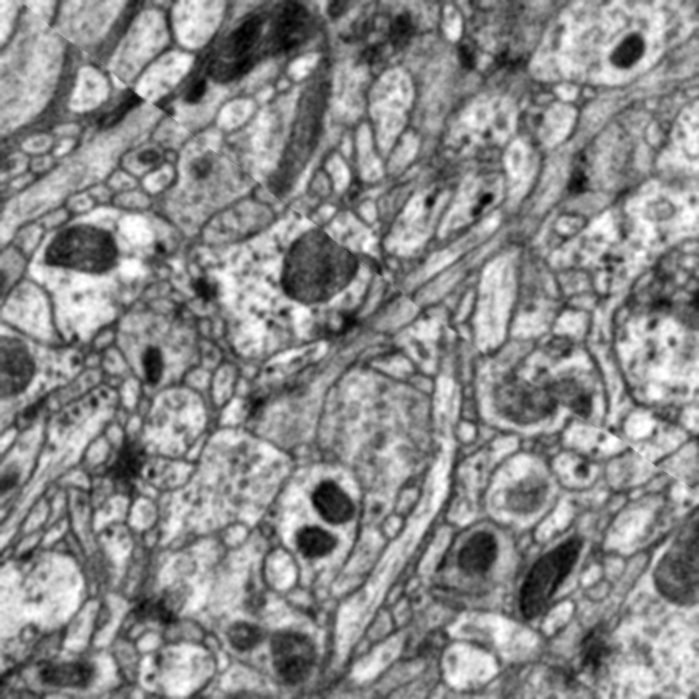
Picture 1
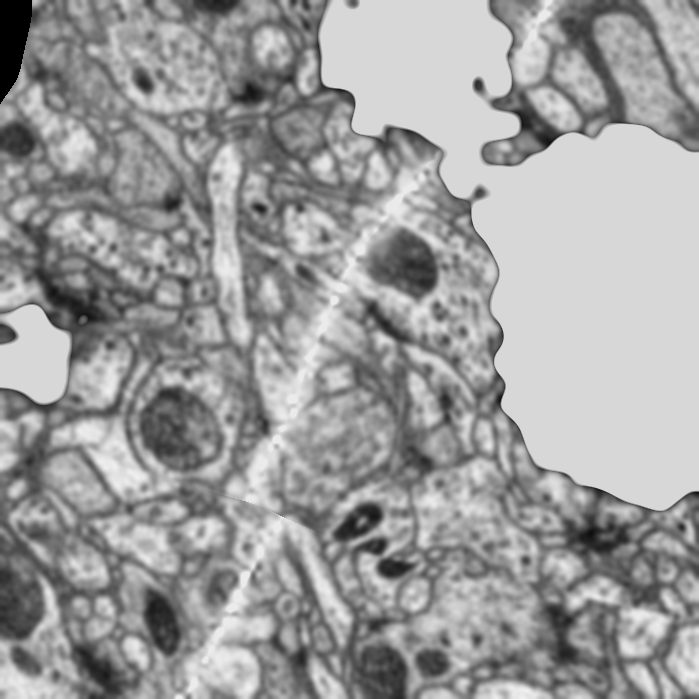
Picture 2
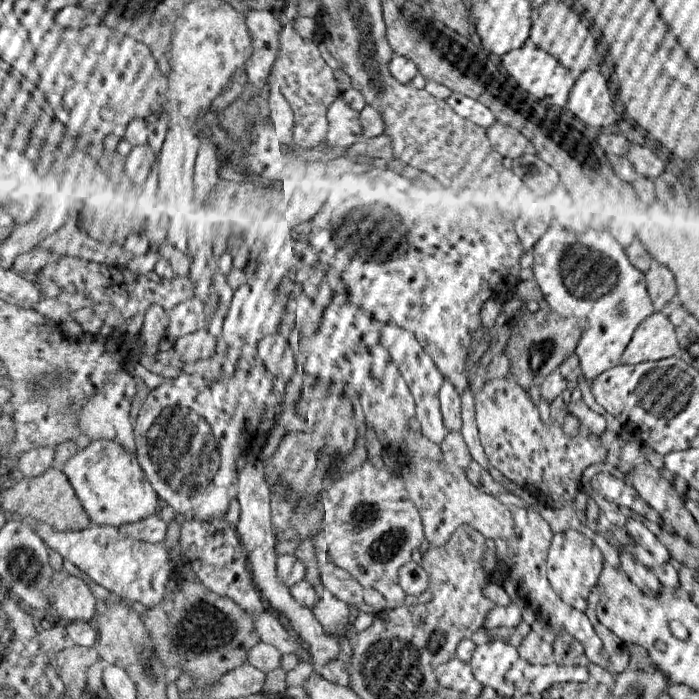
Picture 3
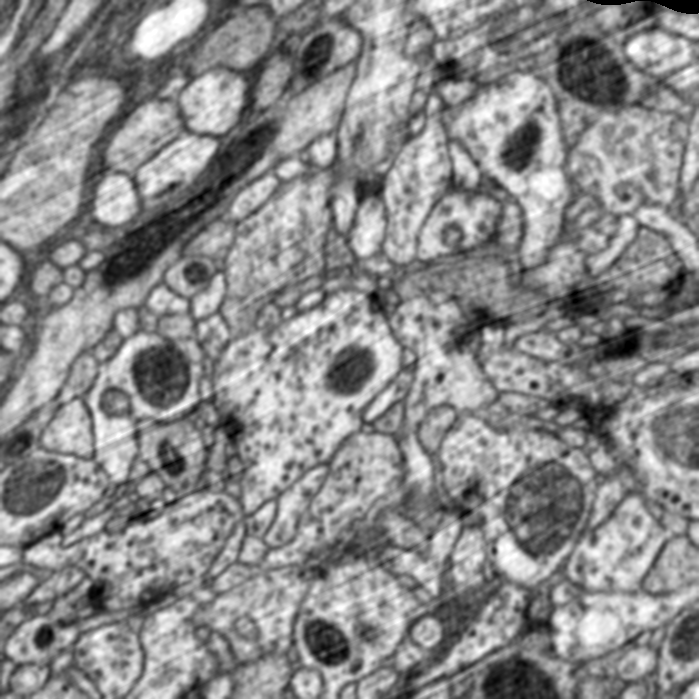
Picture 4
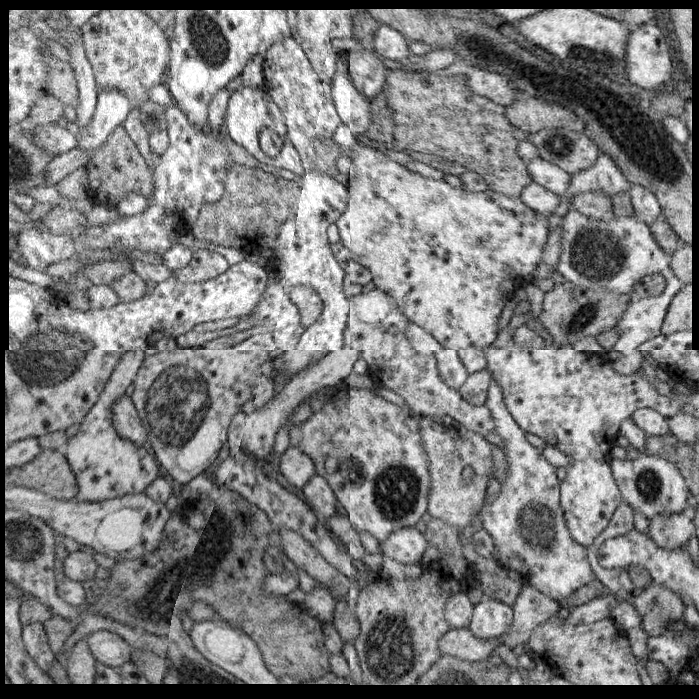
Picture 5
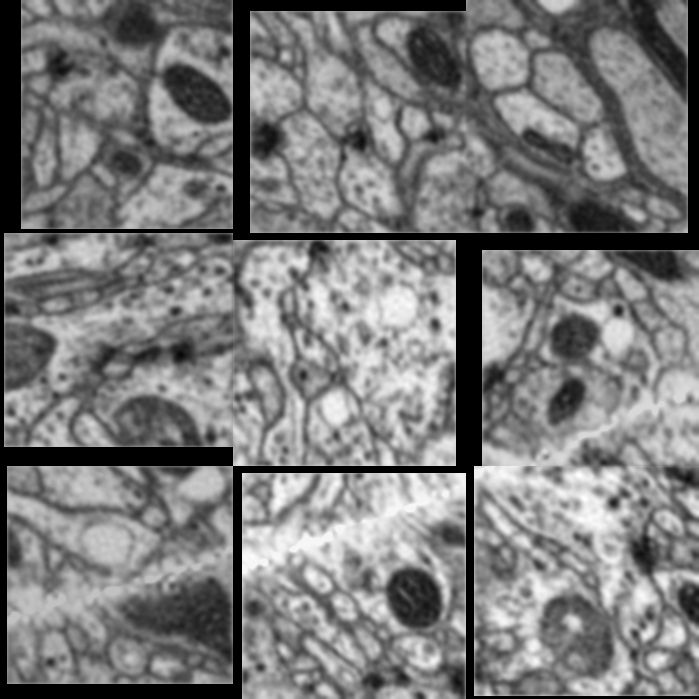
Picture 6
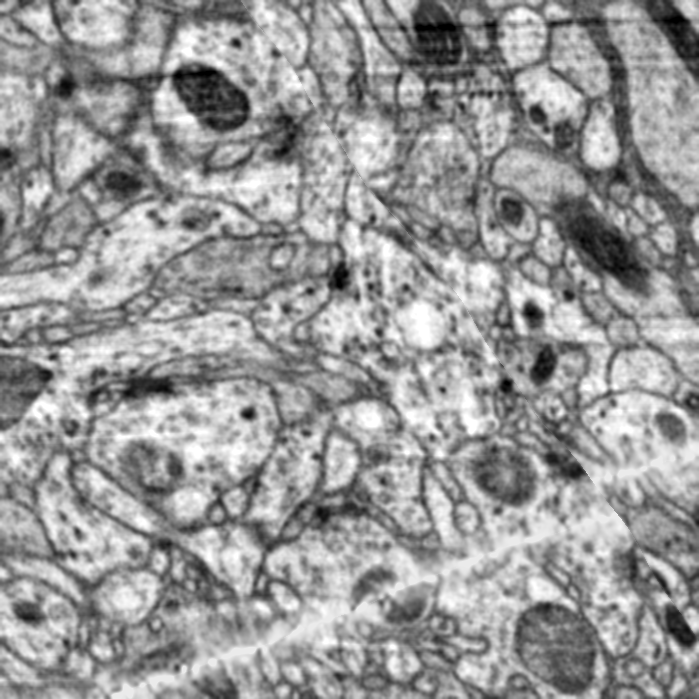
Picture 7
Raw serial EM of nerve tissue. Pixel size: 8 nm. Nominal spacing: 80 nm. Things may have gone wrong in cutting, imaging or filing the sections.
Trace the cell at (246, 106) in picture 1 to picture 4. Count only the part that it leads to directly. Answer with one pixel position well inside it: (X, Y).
(251, 196)

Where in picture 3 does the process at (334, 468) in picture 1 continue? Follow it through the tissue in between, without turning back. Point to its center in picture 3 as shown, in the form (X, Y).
(372, 527)

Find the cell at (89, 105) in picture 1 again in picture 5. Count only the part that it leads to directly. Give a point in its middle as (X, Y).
(651, 62)

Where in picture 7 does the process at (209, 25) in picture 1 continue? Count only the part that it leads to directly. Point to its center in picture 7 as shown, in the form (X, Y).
(523, 36)

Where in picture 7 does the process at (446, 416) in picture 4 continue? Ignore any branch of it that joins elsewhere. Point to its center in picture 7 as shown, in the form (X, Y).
(297, 399)

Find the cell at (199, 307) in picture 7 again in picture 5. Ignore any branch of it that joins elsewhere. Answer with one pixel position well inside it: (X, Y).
(206, 266)

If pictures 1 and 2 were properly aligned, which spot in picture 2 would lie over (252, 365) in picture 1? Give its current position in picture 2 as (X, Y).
(475, 384)

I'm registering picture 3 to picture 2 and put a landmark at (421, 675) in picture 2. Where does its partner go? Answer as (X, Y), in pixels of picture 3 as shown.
(438, 652)

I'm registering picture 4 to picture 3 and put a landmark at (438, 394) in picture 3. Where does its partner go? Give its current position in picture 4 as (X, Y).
(275, 511)

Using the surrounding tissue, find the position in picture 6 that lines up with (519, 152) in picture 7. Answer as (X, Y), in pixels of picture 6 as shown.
(519, 171)

